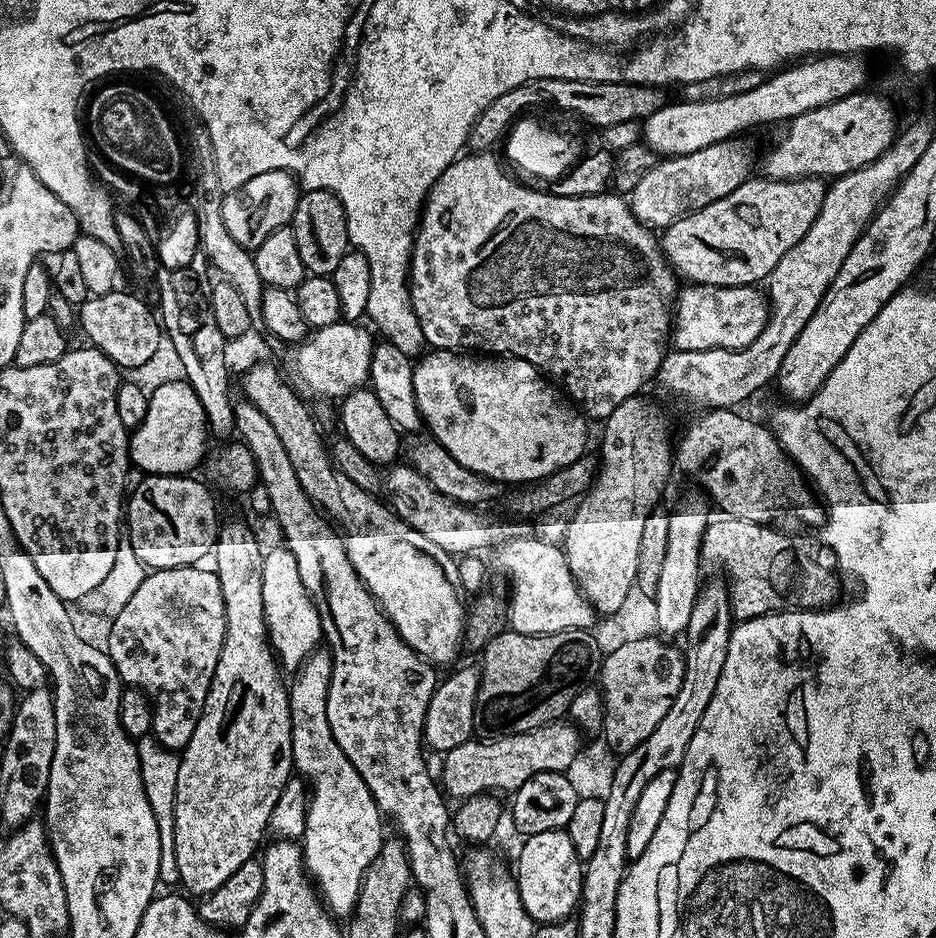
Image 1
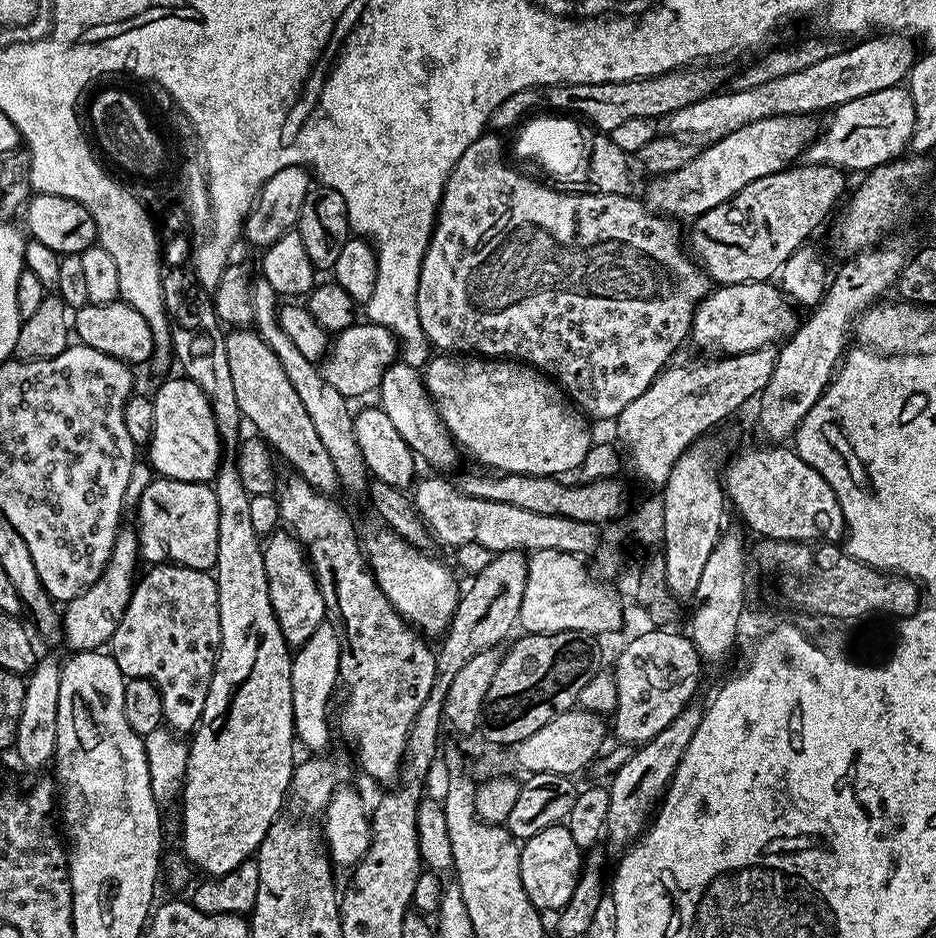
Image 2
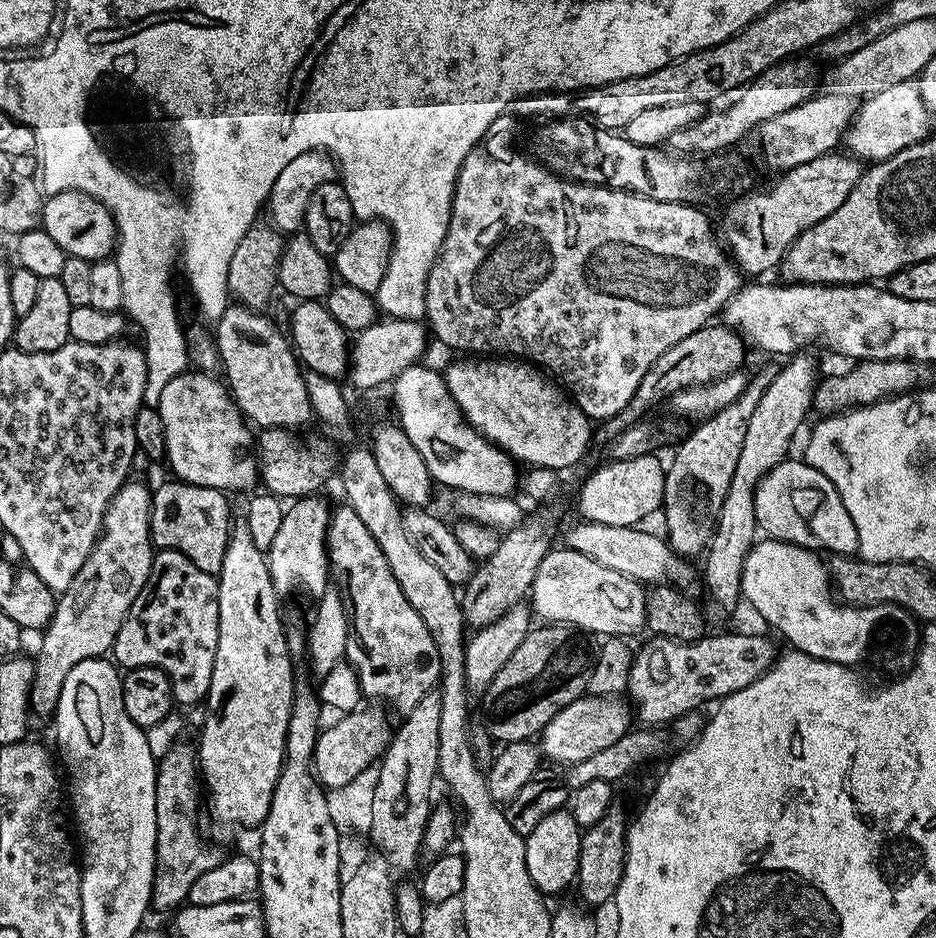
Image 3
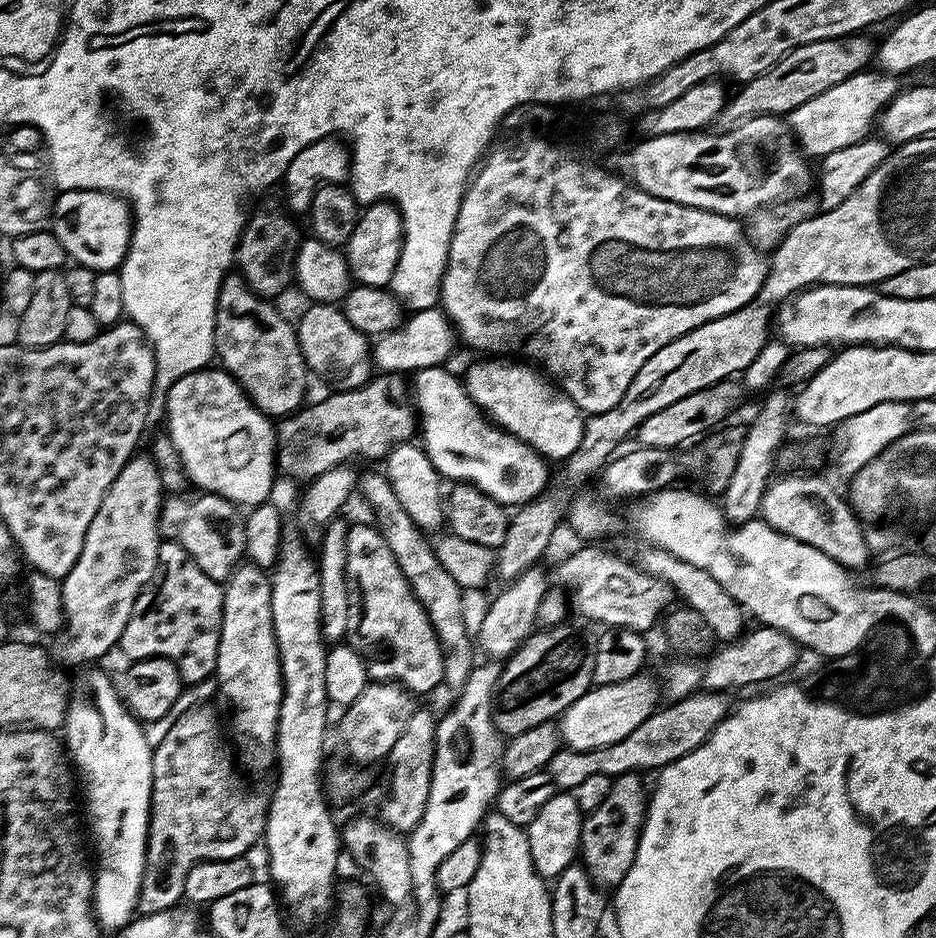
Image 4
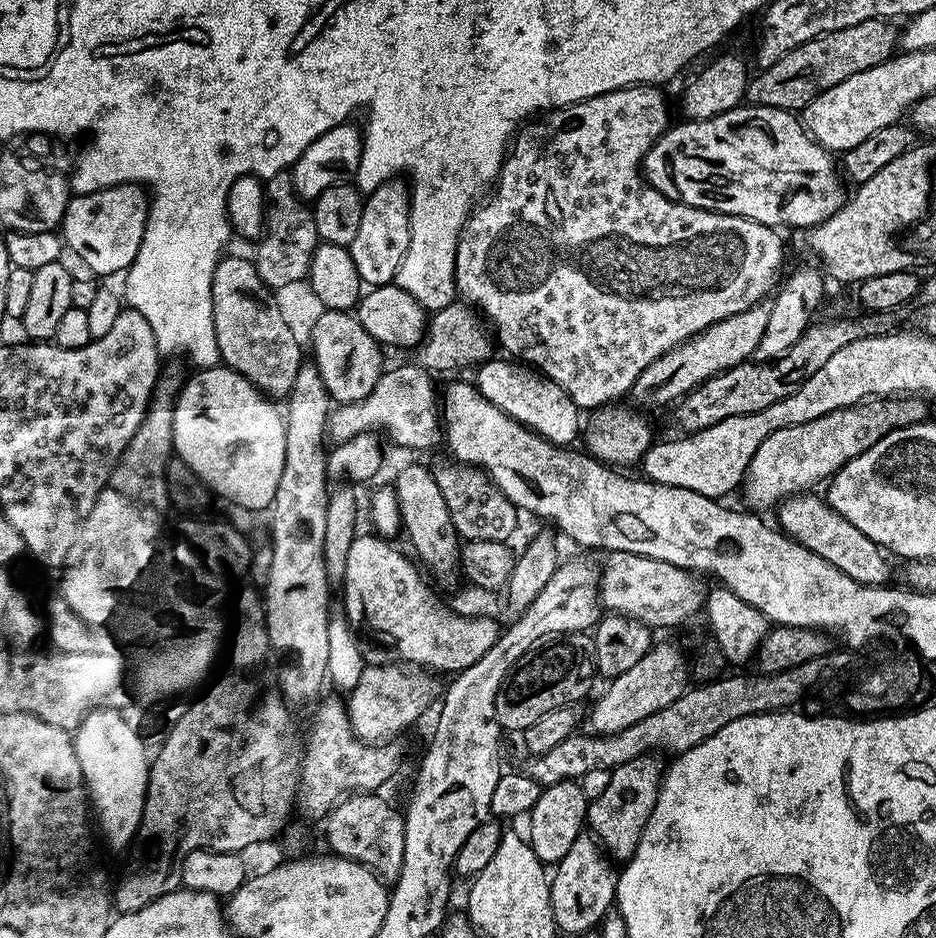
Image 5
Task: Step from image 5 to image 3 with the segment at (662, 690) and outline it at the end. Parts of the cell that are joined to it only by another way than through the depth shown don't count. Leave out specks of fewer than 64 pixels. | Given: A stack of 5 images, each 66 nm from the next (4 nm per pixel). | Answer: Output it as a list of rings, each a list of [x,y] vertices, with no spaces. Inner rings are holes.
[[[587,694],[580,699],[570,702],[566,710],[558,710],[554,718],[546,725],[538,744],[543,755],[548,756],[556,764],[571,766],[578,762],[583,762],[586,758],[591,758],[593,754],[598,754],[598,750],[618,742],[629,732],[634,724],[634,712],[631,707],[623,704],[623,699],[614,696],[589,696]]]

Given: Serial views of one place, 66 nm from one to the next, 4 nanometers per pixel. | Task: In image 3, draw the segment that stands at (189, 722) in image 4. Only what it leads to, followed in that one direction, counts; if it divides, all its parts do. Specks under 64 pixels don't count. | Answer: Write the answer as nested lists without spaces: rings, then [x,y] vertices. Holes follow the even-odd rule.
[[[177,742],[167,754],[158,760],[156,770],[156,869],[152,883],[151,907],[160,912],[171,913],[187,901],[190,886],[213,864],[220,863],[221,853],[211,852],[206,841],[196,829],[196,784],[198,788],[198,756],[188,744]]]

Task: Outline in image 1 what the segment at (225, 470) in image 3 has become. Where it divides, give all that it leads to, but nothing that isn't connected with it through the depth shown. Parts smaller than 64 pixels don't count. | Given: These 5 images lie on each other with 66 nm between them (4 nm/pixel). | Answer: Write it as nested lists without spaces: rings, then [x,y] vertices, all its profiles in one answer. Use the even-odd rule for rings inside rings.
[[[184,378],[168,380],[151,389],[146,418],[142,418],[130,436],[130,460],[144,474],[182,476],[201,467],[206,456],[204,443],[209,440],[202,402],[195,396],[188,381]]]

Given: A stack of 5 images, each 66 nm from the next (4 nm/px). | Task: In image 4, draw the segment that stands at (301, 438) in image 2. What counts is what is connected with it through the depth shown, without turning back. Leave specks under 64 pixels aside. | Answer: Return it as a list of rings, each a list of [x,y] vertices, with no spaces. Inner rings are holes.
[[[239,274],[225,276],[216,307],[216,356],[223,371],[229,372],[240,383],[254,407],[269,418],[283,418],[299,412],[305,403],[304,391],[308,388],[310,373],[296,337],[296,329],[275,308],[271,299],[260,296]]]

